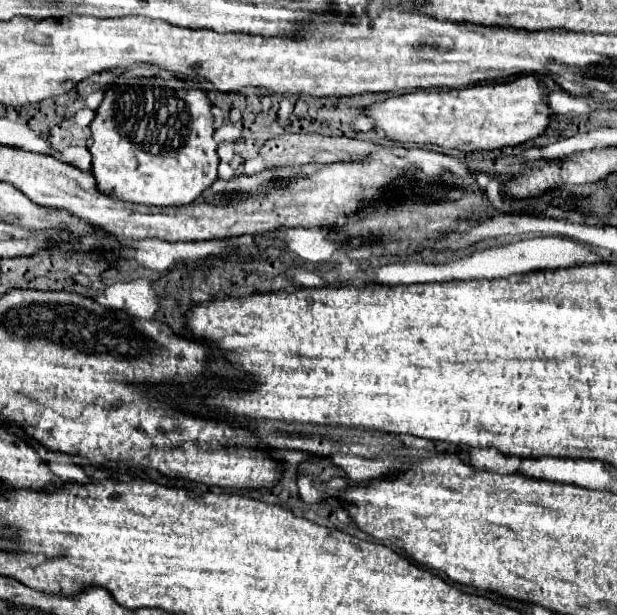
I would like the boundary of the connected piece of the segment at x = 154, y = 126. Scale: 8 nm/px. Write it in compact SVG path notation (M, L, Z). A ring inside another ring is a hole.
M146 78L146 84L138 86L114 86L108 88L96 118L90 124L92 130L92 174L102 194L122 198L126 202L148 206L186 206L194 202L216 178L218 154L214 134L212 104L200 88L192 88L190 82L180 86L178 80Z

